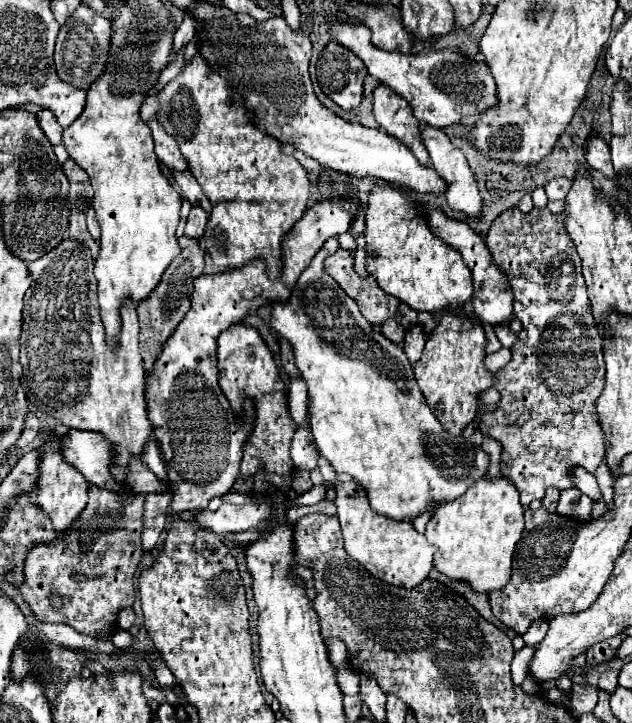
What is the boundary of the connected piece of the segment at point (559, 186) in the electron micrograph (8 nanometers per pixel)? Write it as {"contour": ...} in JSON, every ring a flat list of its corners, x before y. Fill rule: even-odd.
{"contour":[[554,179,544,189,546,189,548,199,564,199,568,195,570,187,572,187,570,179]]}

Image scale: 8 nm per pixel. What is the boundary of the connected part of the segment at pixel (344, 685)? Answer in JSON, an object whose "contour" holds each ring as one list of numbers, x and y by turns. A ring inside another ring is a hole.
{"contour":[[344,665,344,667,338,669,338,683,340,683,340,689,344,691,344,695,356,695,358,693,360,679,358,679,358,673,352,667]]}

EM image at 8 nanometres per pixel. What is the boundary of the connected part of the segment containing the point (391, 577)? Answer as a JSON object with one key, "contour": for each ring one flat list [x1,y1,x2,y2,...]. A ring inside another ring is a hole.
{"contour":[[334,481,336,489,336,507,338,507,338,519,342,527,342,537,344,537,344,549,352,559,364,565,374,577,384,579,386,583,398,585,412,589,422,583,422,579,428,577,434,561,434,551,432,545,426,541,424,533,418,533,414,529,414,523,410,519,396,521,392,517,384,517,368,505,368,495,366,491,356,483,340,483]]}

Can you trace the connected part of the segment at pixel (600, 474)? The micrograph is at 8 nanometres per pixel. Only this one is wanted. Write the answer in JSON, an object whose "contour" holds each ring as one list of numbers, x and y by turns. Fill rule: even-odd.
{"contour":[[606,459,600,463,600,469,596,469,596,481,598,481,598,485,600,485,600,491,602,491,602,497,604,497,604,501,606,501,606,505,608,507,612,507,612,497,614,497,614,479,612,479,612,475,610,475,610,469,606,467,608,463,606,463]]}

